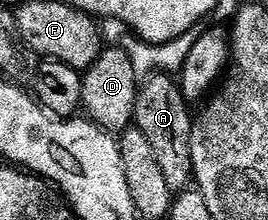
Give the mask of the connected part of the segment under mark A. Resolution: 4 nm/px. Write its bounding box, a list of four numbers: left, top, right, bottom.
[133,73,194,193]

